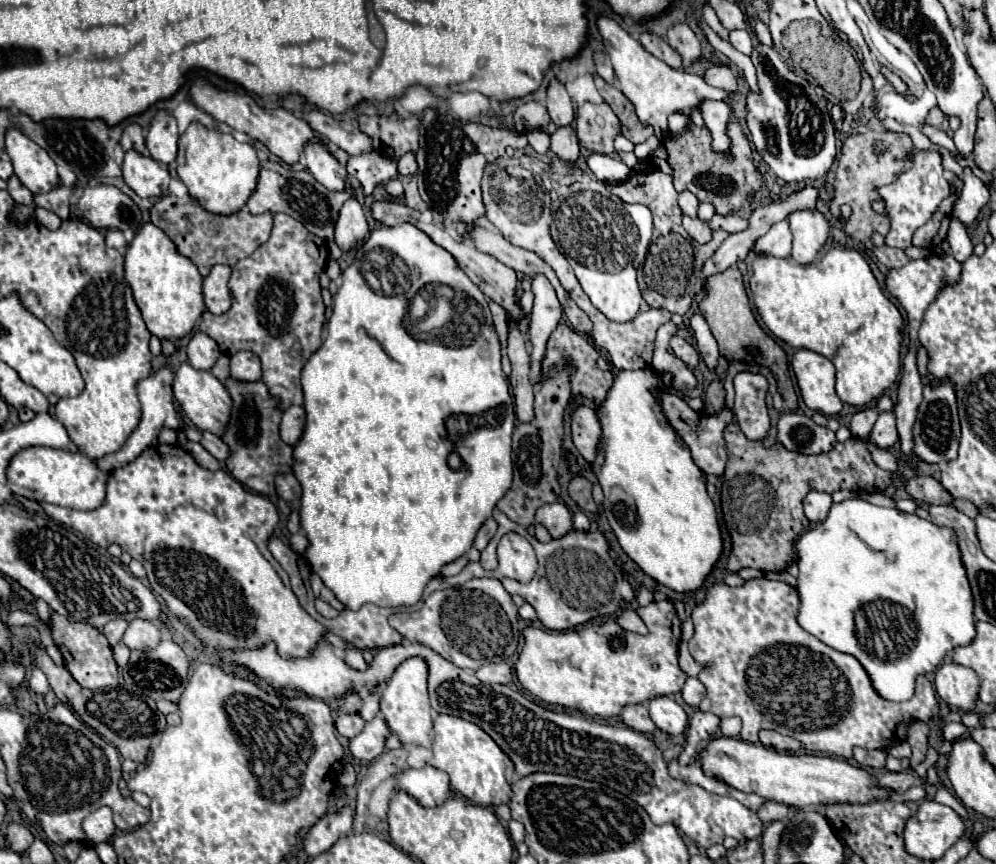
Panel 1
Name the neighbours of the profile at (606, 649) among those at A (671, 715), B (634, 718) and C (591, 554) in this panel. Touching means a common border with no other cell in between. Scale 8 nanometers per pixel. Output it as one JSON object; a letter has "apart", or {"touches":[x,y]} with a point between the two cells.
{"A":{"touches":[660,695]},"B":{"touches":[629,704]},"C":{"touches":[567,629]}}

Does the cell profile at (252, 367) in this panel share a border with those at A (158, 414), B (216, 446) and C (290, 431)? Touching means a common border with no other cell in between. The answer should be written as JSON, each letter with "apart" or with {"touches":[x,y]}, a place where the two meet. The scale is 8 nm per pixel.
{"A":"apart","B":"apart","C":"apart"}

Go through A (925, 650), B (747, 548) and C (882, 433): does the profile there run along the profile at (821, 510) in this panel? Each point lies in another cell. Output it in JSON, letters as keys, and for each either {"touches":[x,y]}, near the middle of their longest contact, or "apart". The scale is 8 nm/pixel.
{"A":{"touches":[827,514]},"B":{"touches":[806,495]},"C":"apart"}

